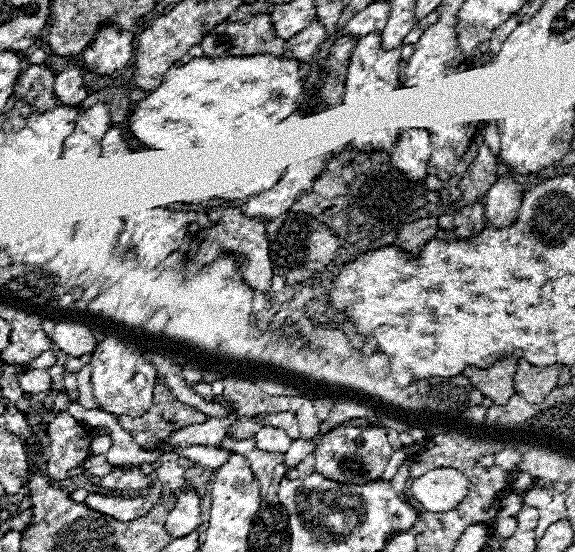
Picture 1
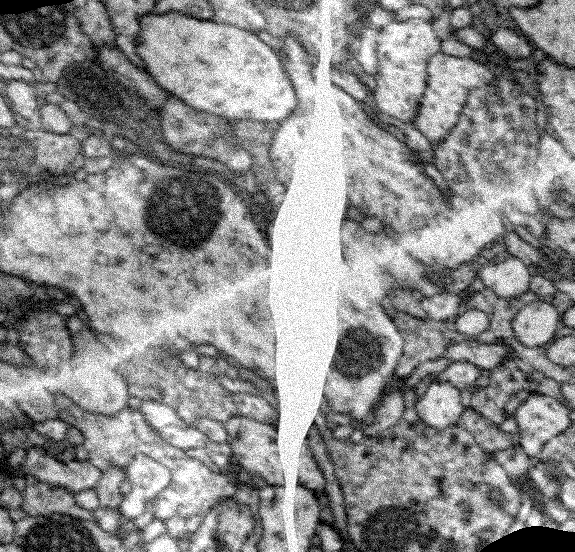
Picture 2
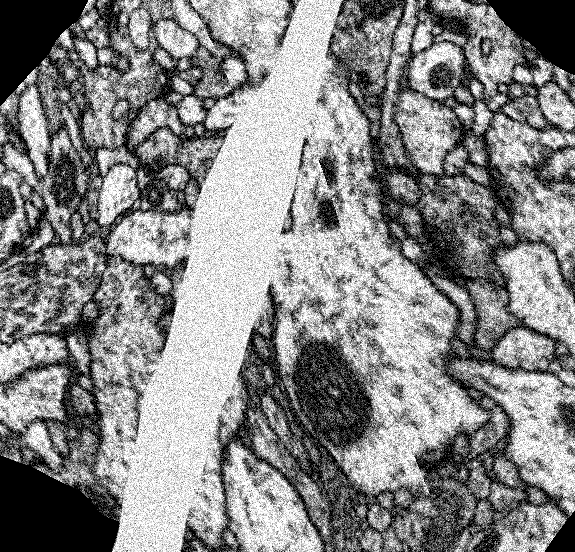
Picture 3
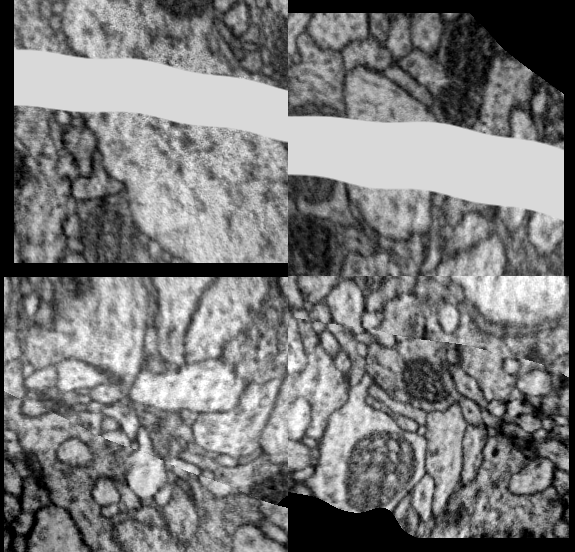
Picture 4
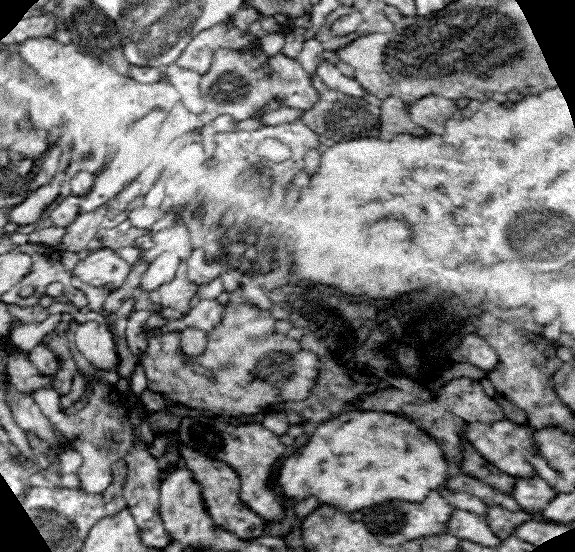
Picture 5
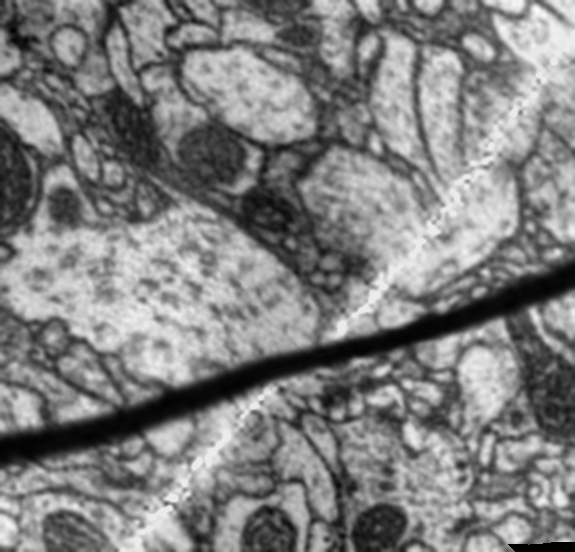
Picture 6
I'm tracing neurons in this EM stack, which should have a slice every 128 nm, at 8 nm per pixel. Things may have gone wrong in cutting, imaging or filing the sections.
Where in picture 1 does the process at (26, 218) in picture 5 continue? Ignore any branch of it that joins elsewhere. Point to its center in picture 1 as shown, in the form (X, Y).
(124, 509)

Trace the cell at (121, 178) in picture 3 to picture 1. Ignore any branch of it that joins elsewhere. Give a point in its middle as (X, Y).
(72, 338)

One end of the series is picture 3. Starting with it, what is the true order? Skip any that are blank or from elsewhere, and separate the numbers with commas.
3, 2, 6, 4, 5, 1

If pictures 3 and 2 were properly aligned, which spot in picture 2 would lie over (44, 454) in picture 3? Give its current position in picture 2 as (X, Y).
(351, 12)

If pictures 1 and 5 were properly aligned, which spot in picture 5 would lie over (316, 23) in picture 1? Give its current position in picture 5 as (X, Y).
(469, 506)

